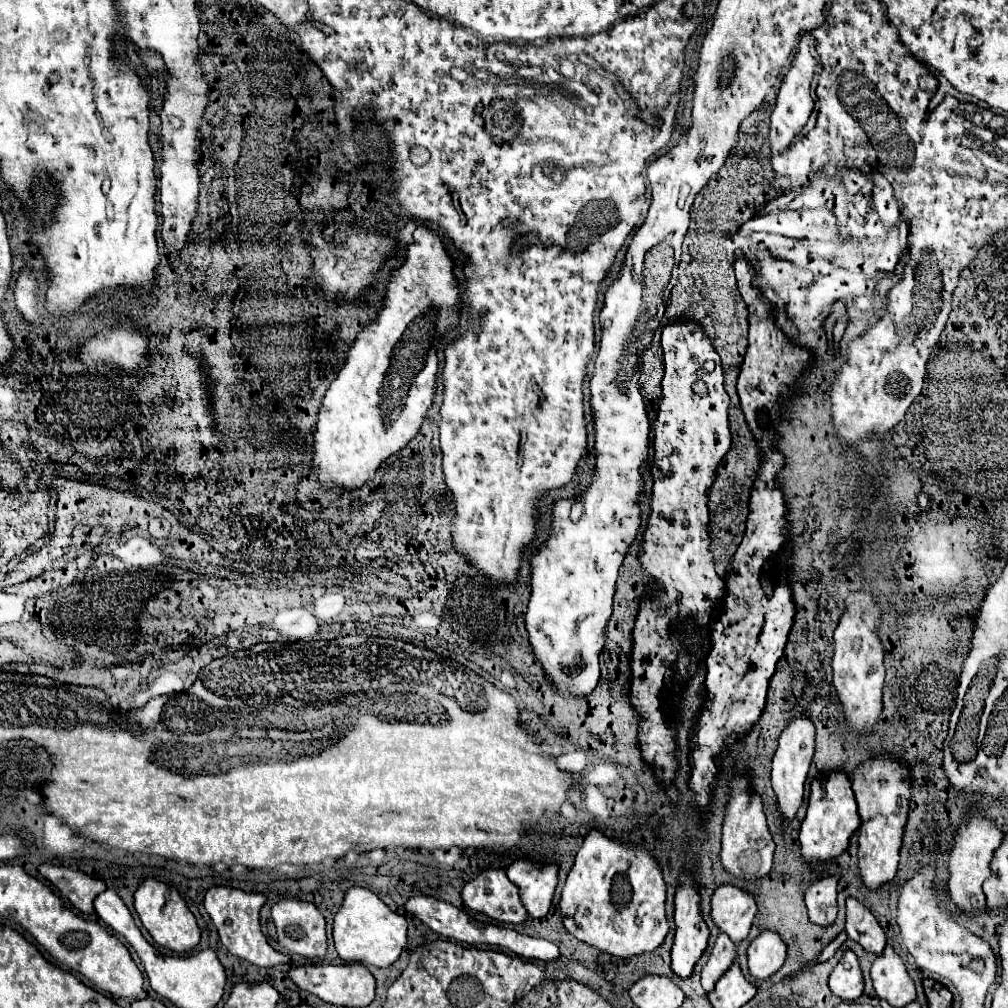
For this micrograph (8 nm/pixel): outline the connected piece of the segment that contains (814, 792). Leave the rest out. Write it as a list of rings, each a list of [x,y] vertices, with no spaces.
[[[829,771],[819,775],[811,783],[811,797],[807,807],[807,817],[801,825],[801,855],[809,861],[827,861],[837,855],[841,855],[847,845],[849,837],[855,833],[855,829],[861,825],[861,817],[857,813],[857,803],[851,791],[851,779],[845,771]]]

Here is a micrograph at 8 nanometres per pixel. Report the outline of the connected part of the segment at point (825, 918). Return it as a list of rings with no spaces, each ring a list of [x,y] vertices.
[[[837,875],[813,881],[805,891],[809,919],[817,925],[831,925],[837,917]]]

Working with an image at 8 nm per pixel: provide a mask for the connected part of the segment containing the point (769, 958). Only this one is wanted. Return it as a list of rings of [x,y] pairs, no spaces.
[[[765,929],[749,943],[747,955],[751,975],[757,979],[767,979],[783,965],[787,957],[787,947],[775,931]]]

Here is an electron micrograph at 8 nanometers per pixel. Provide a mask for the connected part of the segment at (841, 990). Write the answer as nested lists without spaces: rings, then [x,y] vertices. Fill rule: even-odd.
[[[845,951],[843,959],[835,965],[829,987],[833,995],[841,997],[843,1001],[855,1001],[863,993],[863,975],[857,961],[857,955],[853,951]]]

